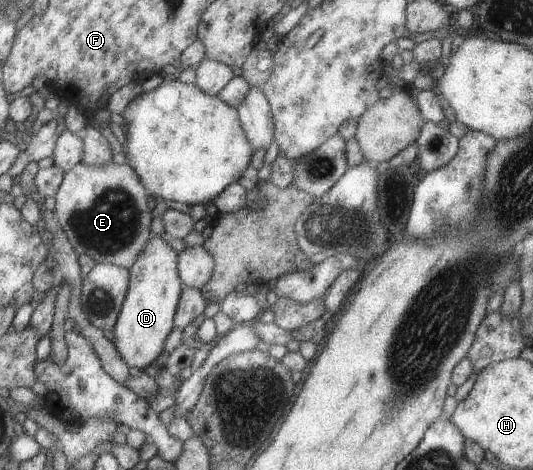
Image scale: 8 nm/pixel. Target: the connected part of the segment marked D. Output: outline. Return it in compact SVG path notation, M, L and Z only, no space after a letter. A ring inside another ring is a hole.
M152 235L128 269L128 293L125 294L115 326L112 344L127 367L144 370L163 350L183 288L178 278L178 253L163 236Z

